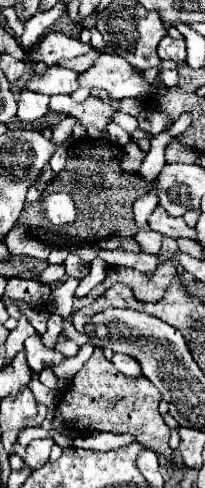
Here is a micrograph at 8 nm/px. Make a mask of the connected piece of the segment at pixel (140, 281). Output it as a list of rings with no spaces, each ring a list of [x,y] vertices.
[[[174,261],[162,263],[154,273],[148,273],[148,275],[140,273],[140,271],[134,271],[134,269],[128,269],[128,267],[112,267],[112,269],[108,269],[106,281],[96,285],[86,297],[74,299],[74,309],[82,309],[82,307],[90,305],[96,297],[100,297],[106,291],[106,287],[110,287],[116,281],[126,283],[134,291],[134,297],[138,301],[156,303],[164,297],[164,293],[168,289],[170,281],[174,279],[174,275],[176,275],[176,263]]]

